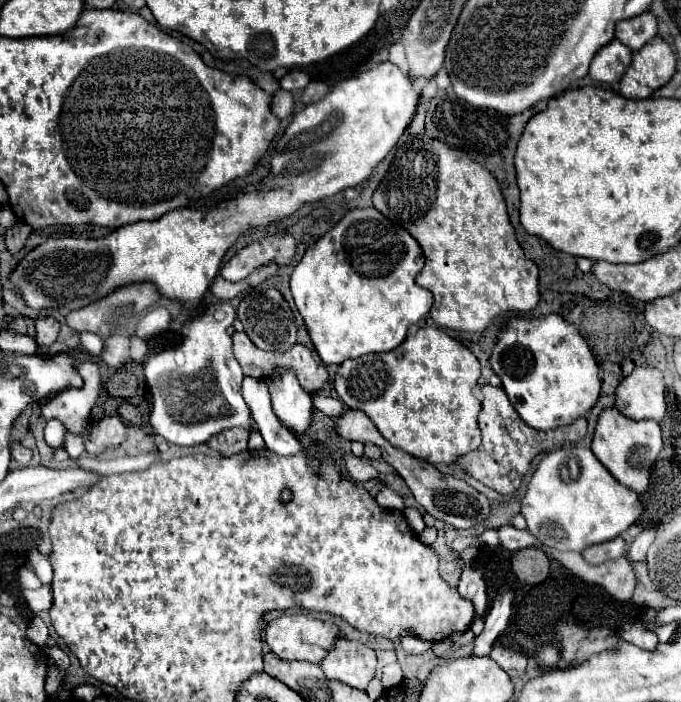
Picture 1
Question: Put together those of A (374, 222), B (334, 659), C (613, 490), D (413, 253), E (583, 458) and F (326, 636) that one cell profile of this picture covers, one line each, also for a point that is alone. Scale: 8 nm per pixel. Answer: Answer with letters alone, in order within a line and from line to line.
A D
B
C E
F

